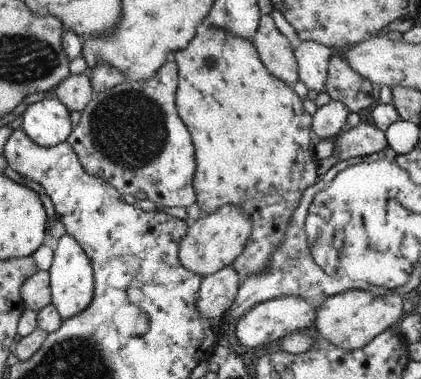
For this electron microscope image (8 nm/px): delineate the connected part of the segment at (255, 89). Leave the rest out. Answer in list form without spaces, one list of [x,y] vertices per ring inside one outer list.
[[[206,19],[197,28],[196,36],[190,41],[187,49],[176,52],[176,66],[178,67],[178,84],[176,93],[176,108],[180,119],[191,136],[195,150],[196,172],[192,181],[192,188],[196,195],[196,203],[202,209],[204,215],[215,213],[220,207],[230,205],[239,208],[244,214],[251,218],[253,230],[248,237],[243,253],[231,264],[231,267],[242,278],[250,278],[254,275],[264,274],[270,267],[274,253],[284,242],[286,231],[291,223],[292,215],[299,206],[303,192],[319,181],[317,173],[318,160],[315,156],[315,149],[310,137],[312,116],[303,109],[303,101],[298,97],[293,88],[285,85],[280,79],[273,77],[261,63],[258,53],[252,42],[232,36],[223,30],[212,28]]]

